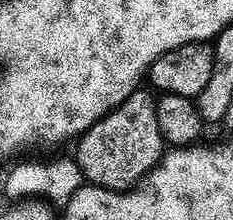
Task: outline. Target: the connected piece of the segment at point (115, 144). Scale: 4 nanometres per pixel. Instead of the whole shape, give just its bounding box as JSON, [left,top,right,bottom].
[73,90,163,192]

